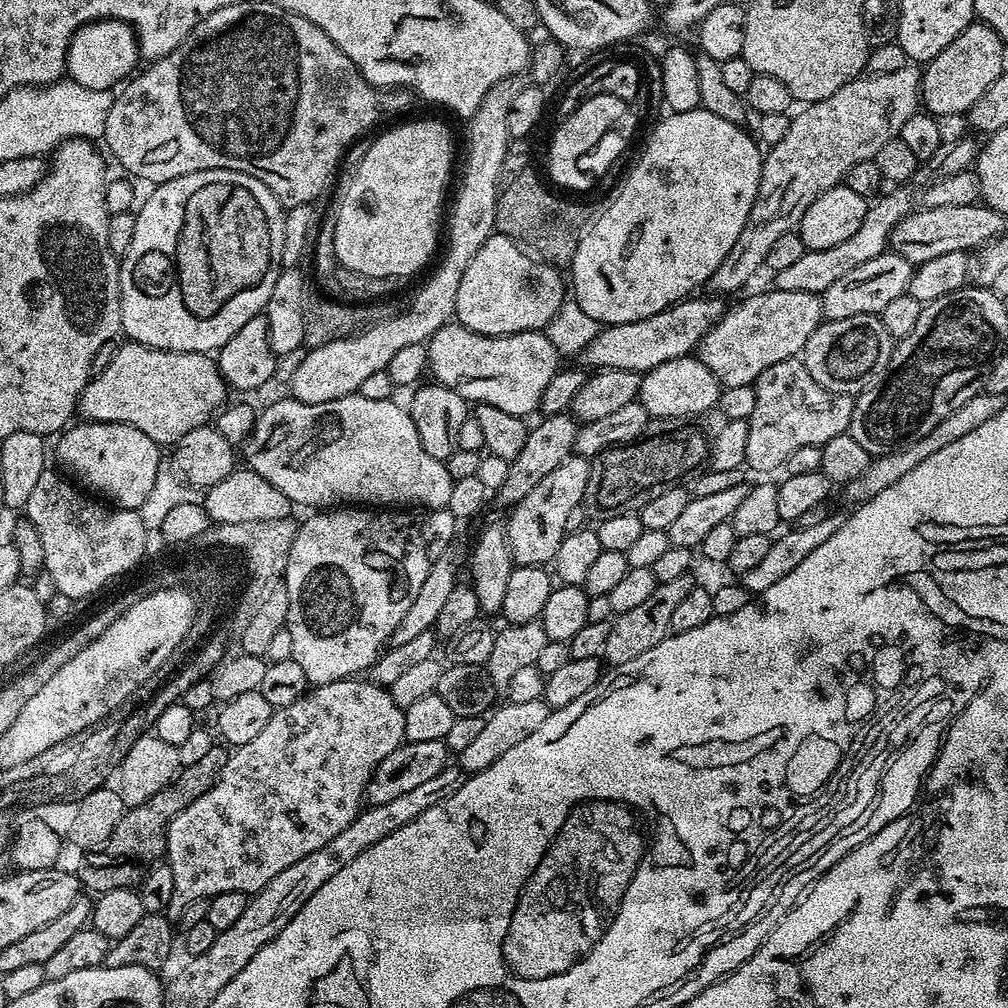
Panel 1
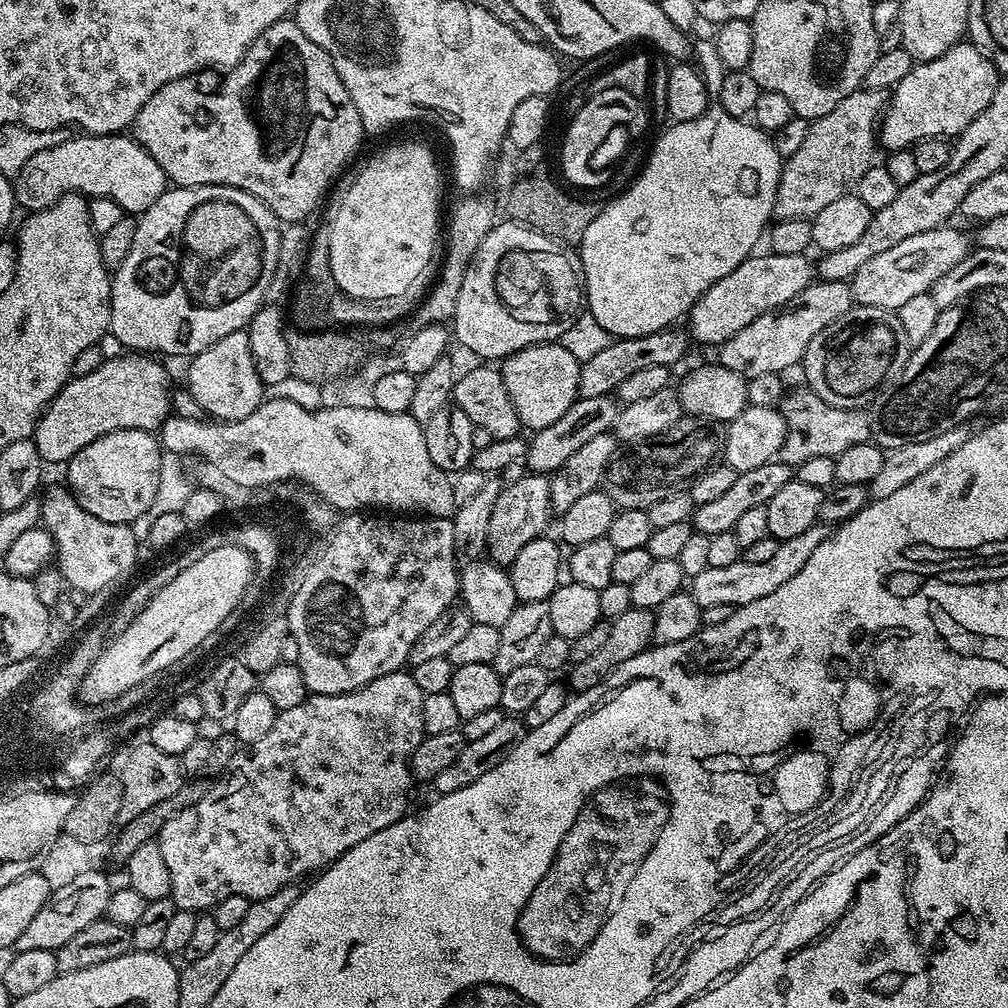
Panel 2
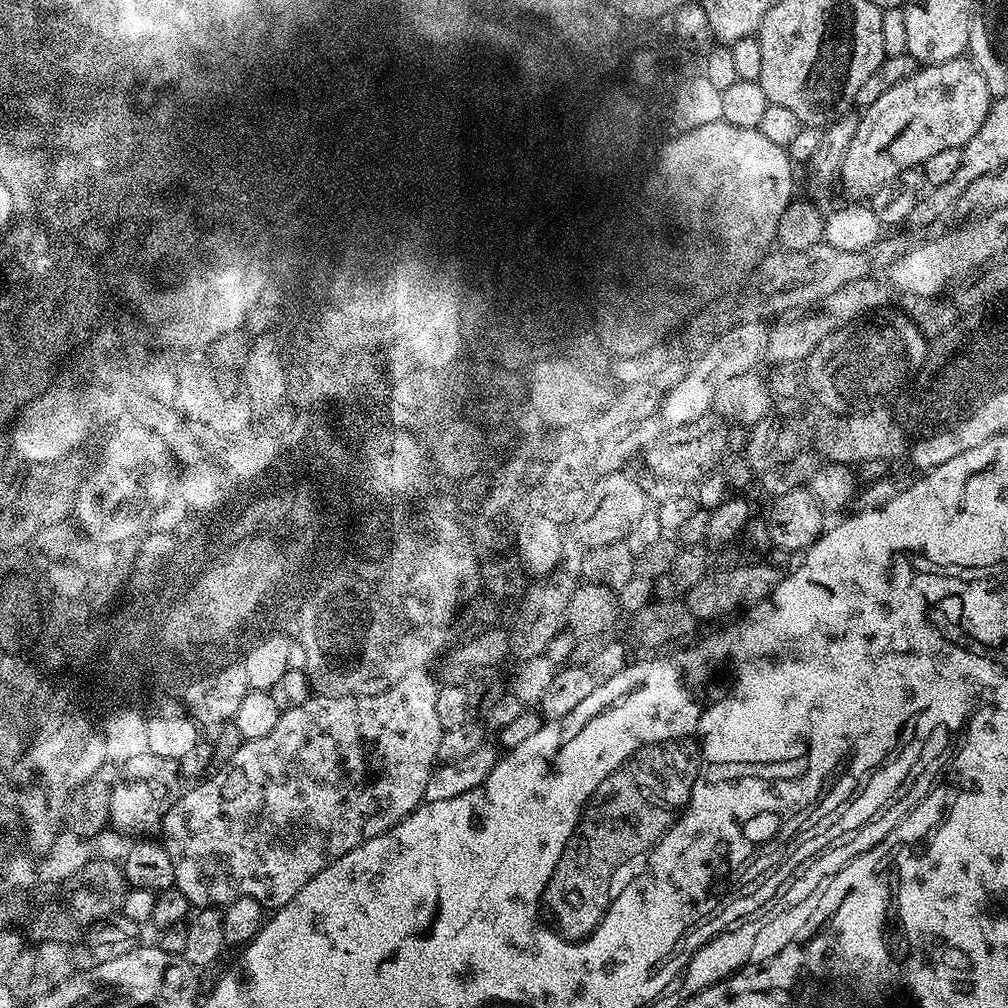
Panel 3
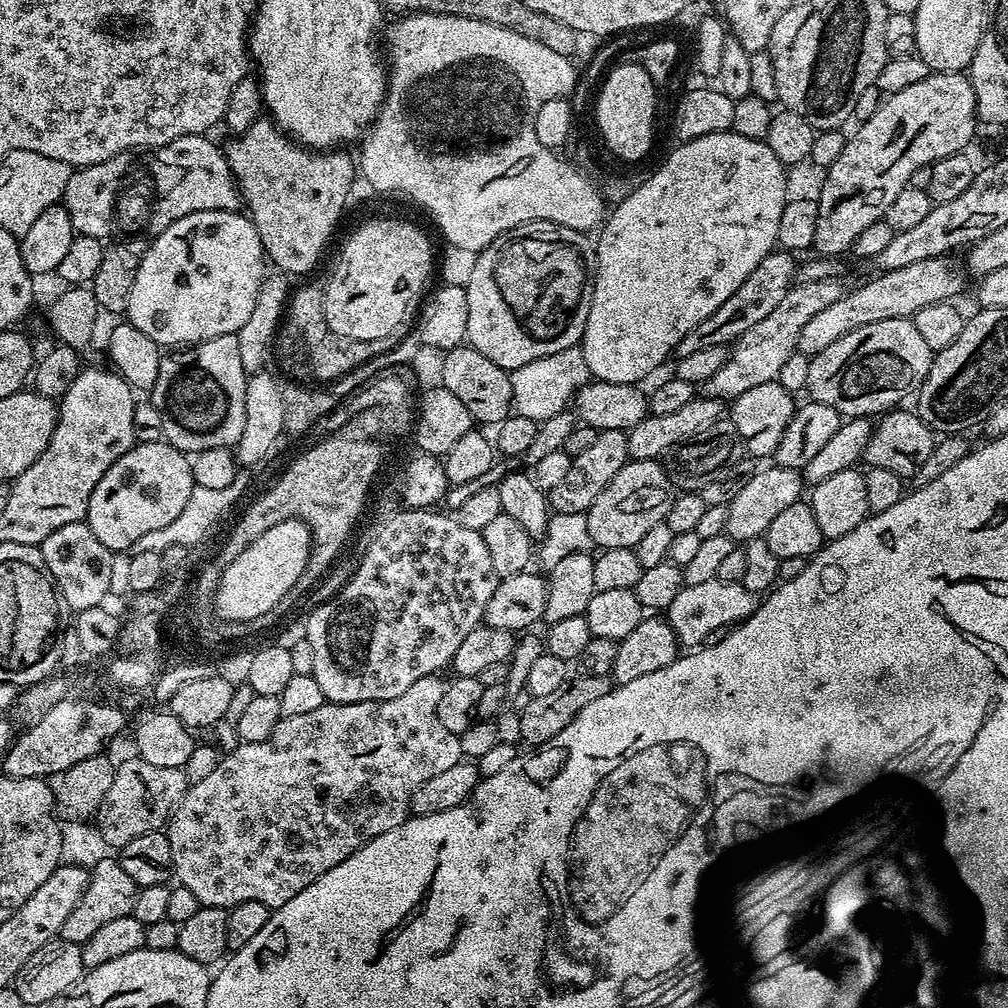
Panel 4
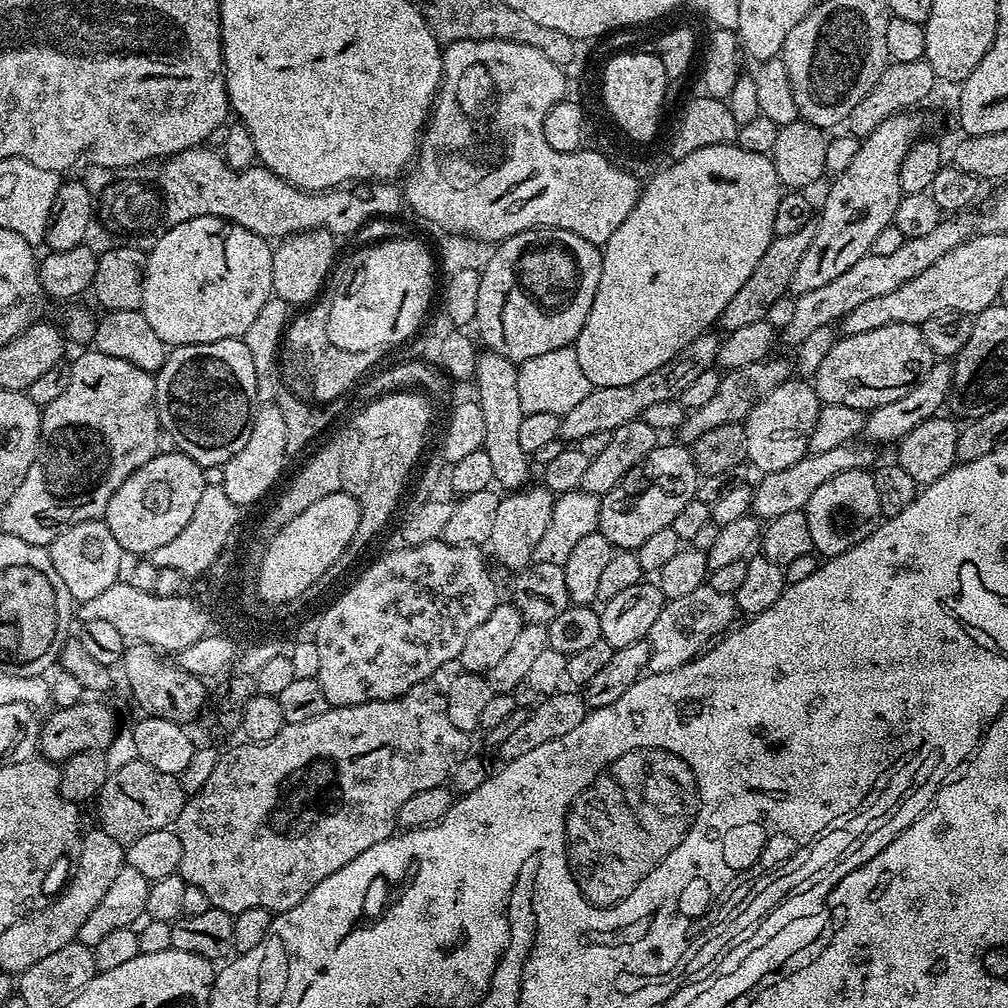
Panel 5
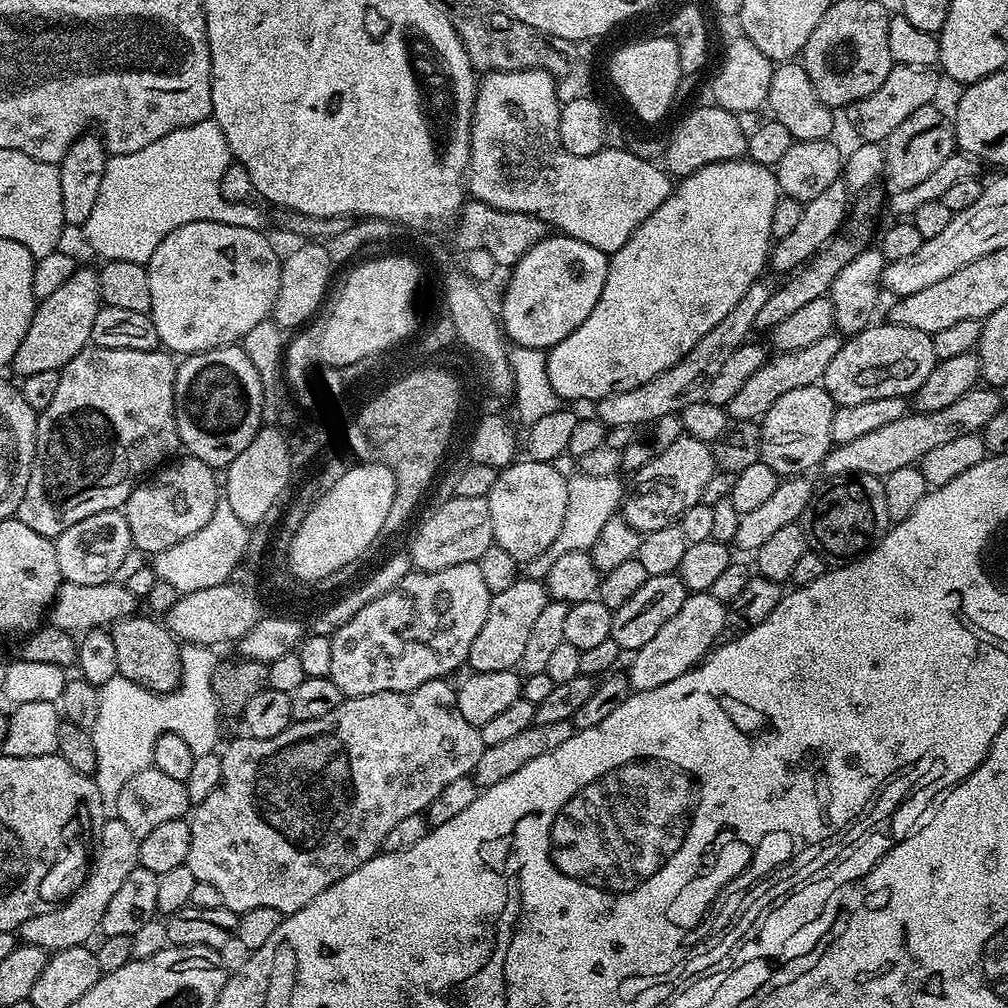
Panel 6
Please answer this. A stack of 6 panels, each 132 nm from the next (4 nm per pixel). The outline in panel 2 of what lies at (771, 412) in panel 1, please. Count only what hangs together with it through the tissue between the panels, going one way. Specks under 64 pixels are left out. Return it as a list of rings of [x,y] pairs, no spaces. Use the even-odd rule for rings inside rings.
[[[801,386],[797,392],[789,391],[779,409],[786,422],[786,438],[779,459],[789,466],[806,462],[806,458],[834,458],[850,446],[869,443],[872,435],[872,418],[863,407],[830,406],[830,402],[818,398],[807,386]]]

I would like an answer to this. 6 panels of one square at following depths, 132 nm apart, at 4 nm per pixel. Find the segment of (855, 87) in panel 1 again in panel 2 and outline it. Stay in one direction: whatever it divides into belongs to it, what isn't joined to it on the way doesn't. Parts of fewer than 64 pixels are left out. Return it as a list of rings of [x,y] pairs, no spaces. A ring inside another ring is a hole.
[[[861,87],[854,94],[842,98],[830,114],[822,114],[822,118],[809,123],[802,147],[787,157],[780,169],[778,194],[772,211],[776,220],[811,220],[818,210],[855,189],[858,178],[873,167],[872,155],[878,149],[878,125],[885,107],[885,93]]]

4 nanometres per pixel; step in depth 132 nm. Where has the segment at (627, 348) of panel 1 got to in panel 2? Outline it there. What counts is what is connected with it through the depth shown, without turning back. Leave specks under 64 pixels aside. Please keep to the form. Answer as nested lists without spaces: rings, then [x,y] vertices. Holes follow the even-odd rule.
[[[771,250],[765,253],[765,256],[747,256],[738,270],[730,270],[726,278],[718,278],[718,282],[694,302],[686,317],[686,328],[695,343],[697,340],[700,344],[713,346],[724,344],[734,338],[738,330],[750,326],[754,318],[762,318],[762,314],[790,303],[814,283],[814,264],[808,261],[807,255],[778,254]]]

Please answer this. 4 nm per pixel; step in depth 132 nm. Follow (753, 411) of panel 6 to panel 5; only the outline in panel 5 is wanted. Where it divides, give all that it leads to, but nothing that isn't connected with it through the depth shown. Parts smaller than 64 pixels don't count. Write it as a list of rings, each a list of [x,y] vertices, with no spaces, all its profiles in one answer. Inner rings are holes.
[[[769,358],[762,362],[754,362],[751,366],[738,366],[738,370],[727,370],[721,375],[718,382],[718,391],[710,397],[710,402],[701,408],[693,408],[684,417],[684,421],[678,429],[679,439],[684,442],[691,442],[702,438],[706,430],[714,430],[717,426],[726,426],[727,424],[739,424],[744,421],[754,410],[754,406],[770,390],[778,390],[782,382],[793,379],[794,364],[791,359],[776,360]]]

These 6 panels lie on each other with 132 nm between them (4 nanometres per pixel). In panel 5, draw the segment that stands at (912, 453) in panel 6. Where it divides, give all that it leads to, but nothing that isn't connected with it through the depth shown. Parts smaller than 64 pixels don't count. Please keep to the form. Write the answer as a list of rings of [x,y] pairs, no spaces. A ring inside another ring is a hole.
[[[853,442],[834,446],[834,450],[809,452],[807,456],[794,462],[794,466],[786,466],[786,470],[763,473],[759,477],[760,481],[757,479],[752,489],[751,515],[767,522],[778,518],[778,514],[790,514],[790,510],[803,510],[810,502],[810,494],[814,494],[814,490],[818,490],[822,482],[830,482],[834,474],[859,468],[871,469],[877,463],[876,452],[877,449],[867,442]]]

